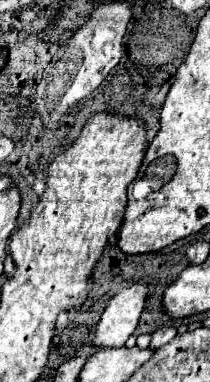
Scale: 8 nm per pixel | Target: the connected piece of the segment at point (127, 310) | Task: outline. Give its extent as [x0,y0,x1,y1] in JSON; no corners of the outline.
[91,284,147,348]

